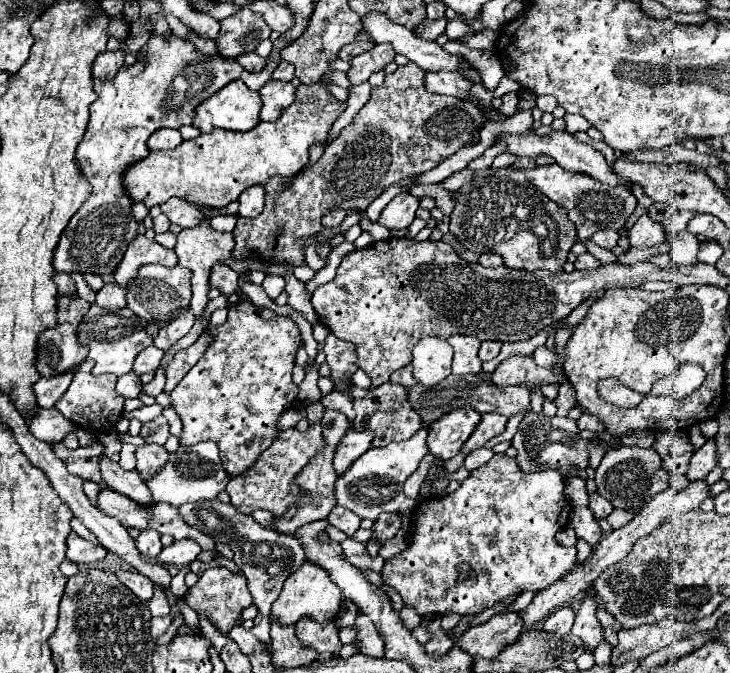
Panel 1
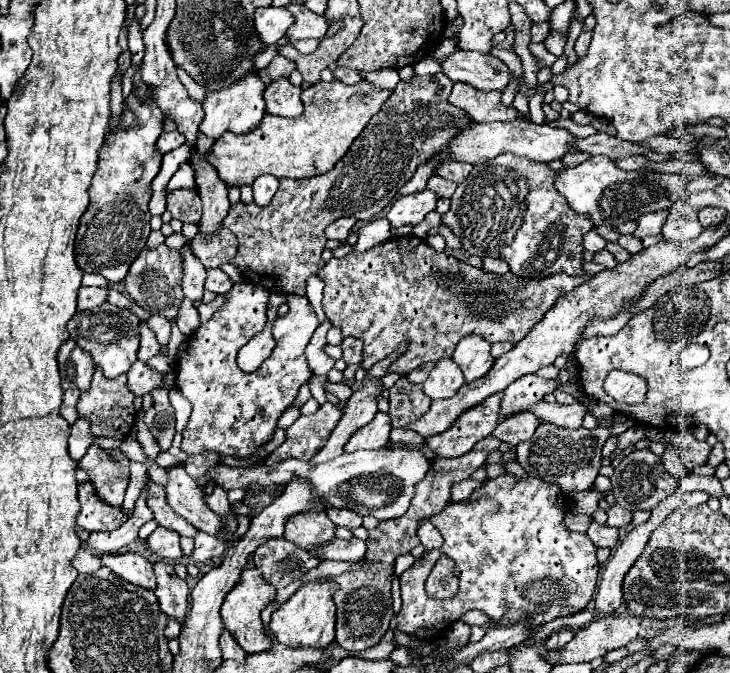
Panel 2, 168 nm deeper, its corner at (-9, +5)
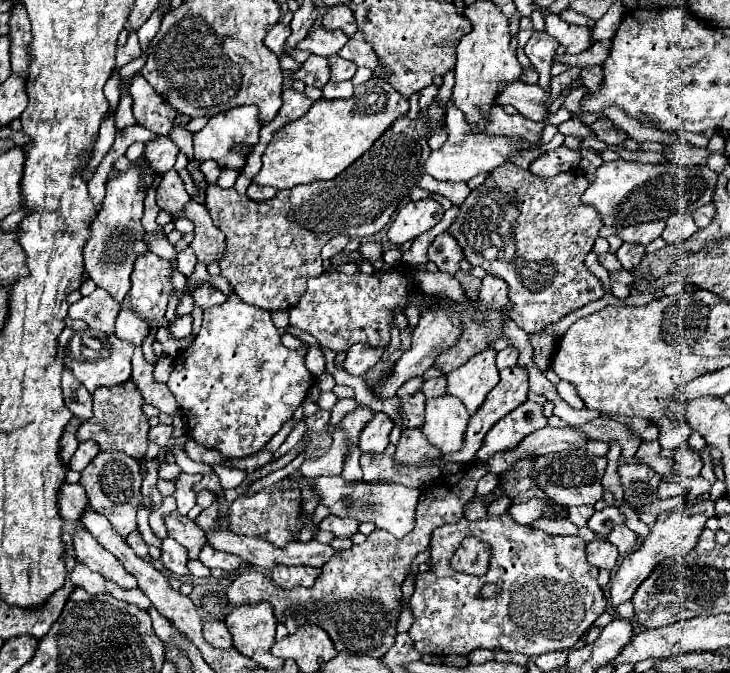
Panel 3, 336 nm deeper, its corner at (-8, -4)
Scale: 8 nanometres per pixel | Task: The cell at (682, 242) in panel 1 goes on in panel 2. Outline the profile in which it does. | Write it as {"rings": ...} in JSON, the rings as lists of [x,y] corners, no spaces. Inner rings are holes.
{"rings":[[[678,201],[670,207],[668,219],[662,227],[662,235],[666,241],[690,243],[700,235],[700,231],[702,231],[702,225],[698,221],[698,215],[696,211],[692,211],[692,207],[688,207],[688,203]]]}

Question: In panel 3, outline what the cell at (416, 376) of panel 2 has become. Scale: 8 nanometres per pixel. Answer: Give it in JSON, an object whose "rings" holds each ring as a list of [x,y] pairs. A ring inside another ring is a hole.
{"rings":[[[437,376],[437,378],[431,378],[423,384],[423,394],[427,398],[433,398],[433,396],[441,396],[447,392],[447,382],[443,376]]]}

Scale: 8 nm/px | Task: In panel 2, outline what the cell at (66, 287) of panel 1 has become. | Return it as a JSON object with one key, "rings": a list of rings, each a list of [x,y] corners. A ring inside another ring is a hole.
{"rings":[[[80,287],[78,291],[78,309],[86,311],[92,307],[98,307],[102,303],[106,303],[108,297],[108,289],[100,289],[100,287]]]}

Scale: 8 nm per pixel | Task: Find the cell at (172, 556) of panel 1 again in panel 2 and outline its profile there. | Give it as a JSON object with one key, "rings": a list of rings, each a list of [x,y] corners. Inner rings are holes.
{"rings":[[[198,533],[194,537],[194,543],[196,543],[196,547],[192,553],[192,561],[196,561],[196,563],[204,563],[204,561],[210,561],[212,557],[220,557],[228,549],[228,543],[224,539],[204,535],[204,533]]]}

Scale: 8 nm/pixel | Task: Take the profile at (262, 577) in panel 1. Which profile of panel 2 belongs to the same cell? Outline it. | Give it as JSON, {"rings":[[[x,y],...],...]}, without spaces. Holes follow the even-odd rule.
{"rings":[[[282,537],[258,547],[252,561],[262,571],[264,579],[276,589],[284,589],[296,577],[320,565],[320,559],[308,555],[306,549],[300,549]]]}

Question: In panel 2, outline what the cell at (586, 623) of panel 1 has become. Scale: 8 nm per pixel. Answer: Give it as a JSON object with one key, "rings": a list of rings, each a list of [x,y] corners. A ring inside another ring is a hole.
{"rings":[[[664,499],[660,501],[654,509],[652,509],[652,517],[634,527],[626,537],[624,541],[616,547],[616,551],[612,553],[610,561],[606,563],[604,567],[604,573],[600,577],[600,583],[598,583],[598,591],[594,595],[594,603],[596,603],[596,611],[600,615],[612,615],[614,609],[622,603],[622,581],[624,581],[624,575],[630,571],[630,567],[636,563],[636,559],[642,555],[648,539],[650,539],[650,533],[664,523],[664,519],[668,517],[670,513],[670,501]]]}

